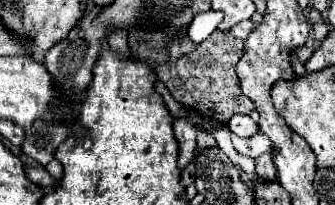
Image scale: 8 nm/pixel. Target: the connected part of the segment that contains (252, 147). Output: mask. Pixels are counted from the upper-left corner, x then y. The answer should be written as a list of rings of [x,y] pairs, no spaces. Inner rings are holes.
[[[231,134],[231,142],[233,142],[233,146],[235,146],[235,150],[239,152],[239,154],[243,154],[243,156],[249,156],[249,158],[259,158],[261,154],[273,154],[271,152],[271,144],[273,142],[269,142],[269,138],[265,136],[265,134],[255,134],[255,136],[251,136],[251,138],[241,138],[241,136],[237,136],[237,134]]]

